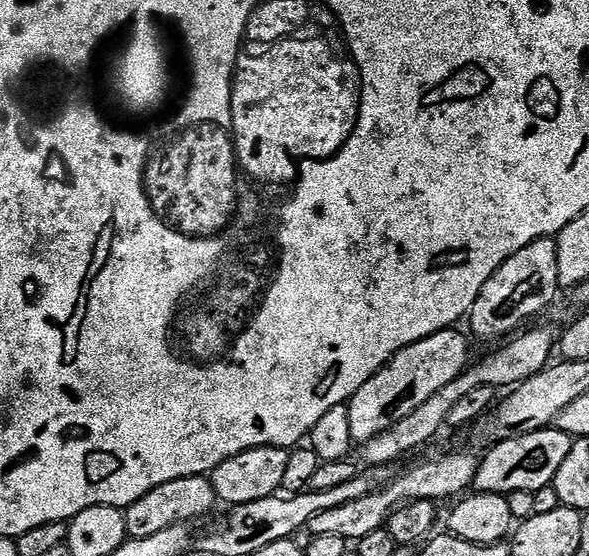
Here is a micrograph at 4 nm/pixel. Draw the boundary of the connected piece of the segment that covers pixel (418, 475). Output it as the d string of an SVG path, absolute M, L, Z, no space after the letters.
M439 454L428 462L419 462L416 466L409 467L404 474L403 471L396 473L394 480L383 490L373 492L362 500L352 500L349 504L341 504L341 508L329 508L329 512L321 512L313 516L313 520L309 520L307 529L314 536L336 535L348 540L364 538L369 536L369 532L384 529L391 513L399 506L406 506L408 502L429 500L438 503L439 498L458 499L474 483L478 467L479 458L476 455Z

